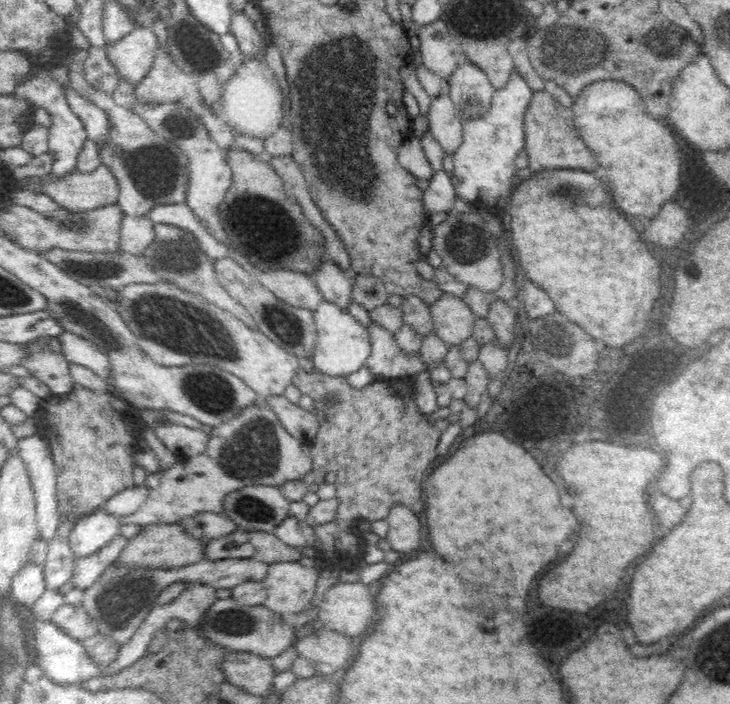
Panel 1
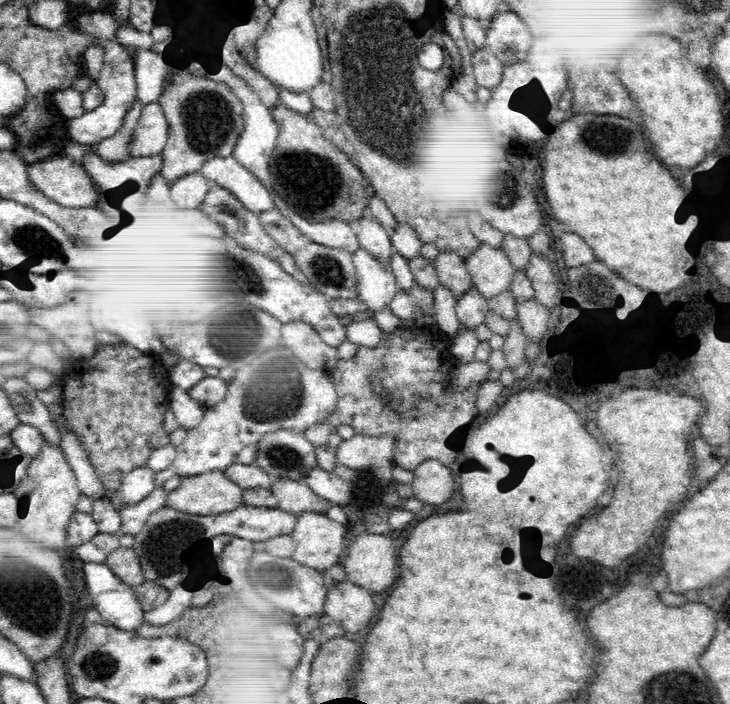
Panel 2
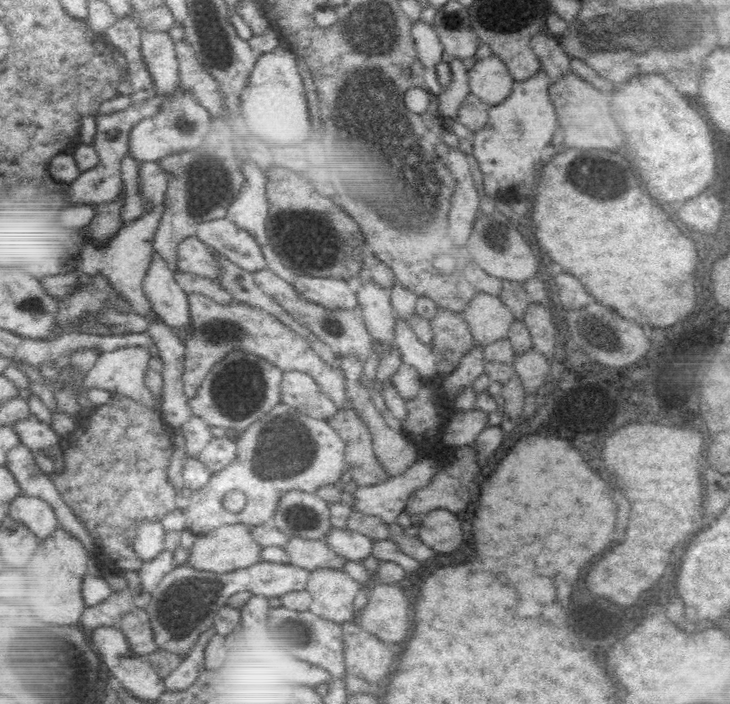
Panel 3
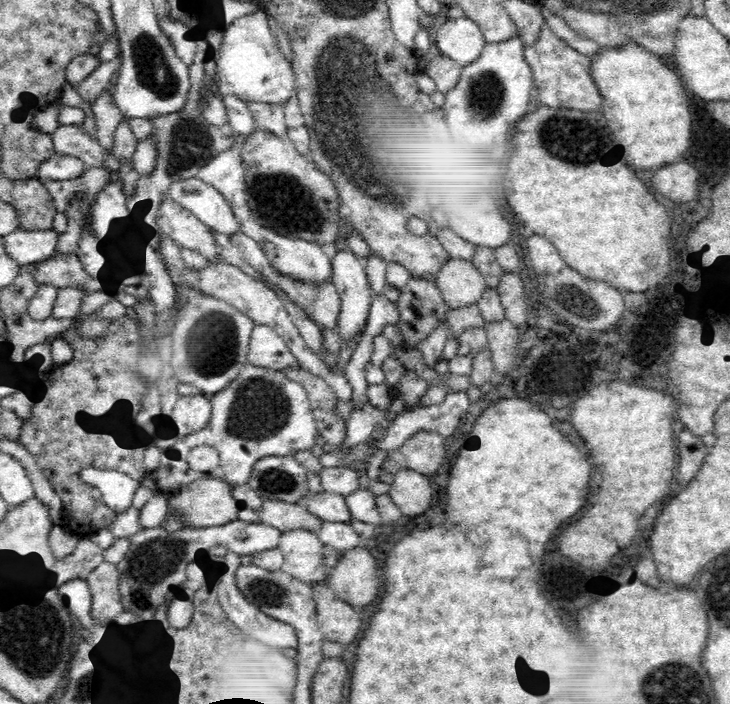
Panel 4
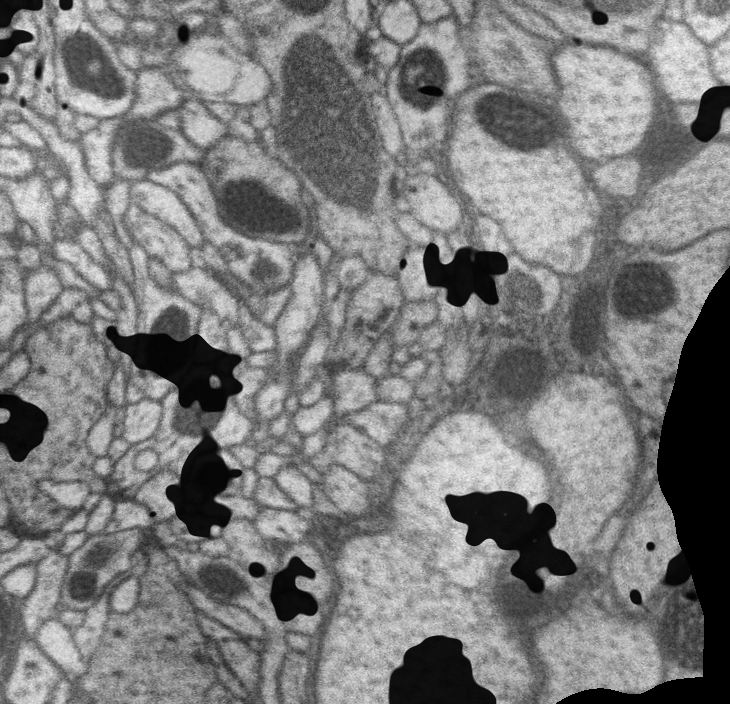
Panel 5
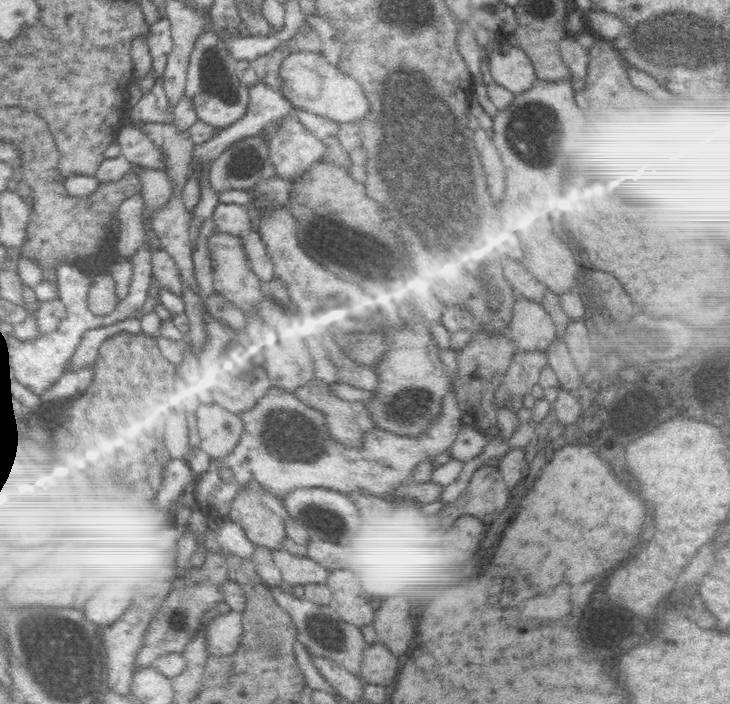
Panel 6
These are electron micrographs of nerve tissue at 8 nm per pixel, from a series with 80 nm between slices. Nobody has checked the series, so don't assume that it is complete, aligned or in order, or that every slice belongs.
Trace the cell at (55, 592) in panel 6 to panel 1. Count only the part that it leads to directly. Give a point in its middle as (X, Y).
(9, 527)

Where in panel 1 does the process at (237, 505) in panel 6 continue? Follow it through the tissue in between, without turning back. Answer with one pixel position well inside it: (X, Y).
(165, 547)

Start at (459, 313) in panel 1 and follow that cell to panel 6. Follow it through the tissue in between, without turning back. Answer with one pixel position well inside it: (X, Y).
(531, 326)

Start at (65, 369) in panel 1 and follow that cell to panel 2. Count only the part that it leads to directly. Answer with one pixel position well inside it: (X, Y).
(70, 323)

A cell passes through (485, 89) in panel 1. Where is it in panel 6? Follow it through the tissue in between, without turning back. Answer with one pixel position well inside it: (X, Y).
(511, 67)

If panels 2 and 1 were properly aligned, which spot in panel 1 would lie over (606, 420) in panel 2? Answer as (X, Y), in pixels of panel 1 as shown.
(564, 470)

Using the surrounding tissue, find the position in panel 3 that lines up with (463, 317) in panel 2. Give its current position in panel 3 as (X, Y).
(464, 361)

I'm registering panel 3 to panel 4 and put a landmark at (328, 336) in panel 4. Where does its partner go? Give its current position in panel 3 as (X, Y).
(356, 378)

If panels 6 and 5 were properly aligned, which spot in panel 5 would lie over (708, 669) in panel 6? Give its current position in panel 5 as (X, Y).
(619, 658)

